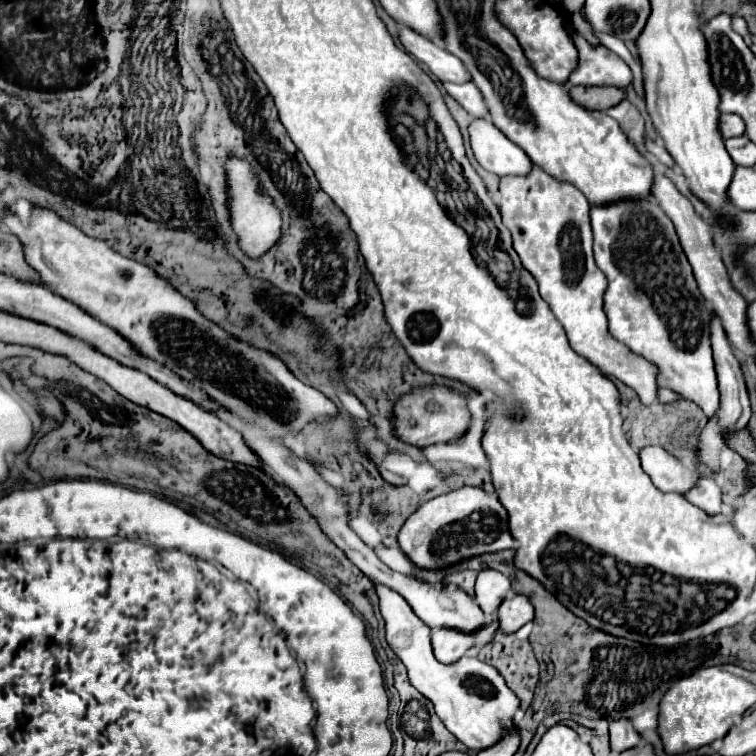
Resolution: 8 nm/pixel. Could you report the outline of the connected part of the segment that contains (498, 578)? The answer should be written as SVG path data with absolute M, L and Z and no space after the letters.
M484 569L478 573L476 603L486 615L496 613L496 609L508 597L508 593L510 593L510 581L502 573L494 569Z

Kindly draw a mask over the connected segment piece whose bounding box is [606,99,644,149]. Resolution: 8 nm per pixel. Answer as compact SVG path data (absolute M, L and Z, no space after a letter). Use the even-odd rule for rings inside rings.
M624 99L622 103L618 103L618 107L610 107L606 113L618 121L620 129L626 133L630 143L634 143L638 149L642 149L642 145L644 145L644 119L642 119L640 111L628 99Z

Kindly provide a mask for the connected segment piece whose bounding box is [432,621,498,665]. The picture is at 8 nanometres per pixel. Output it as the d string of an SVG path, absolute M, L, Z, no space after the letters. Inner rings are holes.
M498 621L488 623L486 627L482 627L482 631L474 633L474 635L458 635L456 631L434 631L432 633L432 649L434 649L434 657L444 663L450 665L454 661L458 661L462 655L472 655L474 651L478 651L480 647L484 647L490 641L490 635L498 631Z

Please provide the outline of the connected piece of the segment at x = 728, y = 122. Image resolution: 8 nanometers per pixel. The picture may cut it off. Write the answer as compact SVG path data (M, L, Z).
M724 113L724 115L720 117L720 131L722 131L722 137L724 137L724 139L740 137L740 135L744 135L744 131L746 131L744 119L742 119L740 115L734 115L734 113Z

